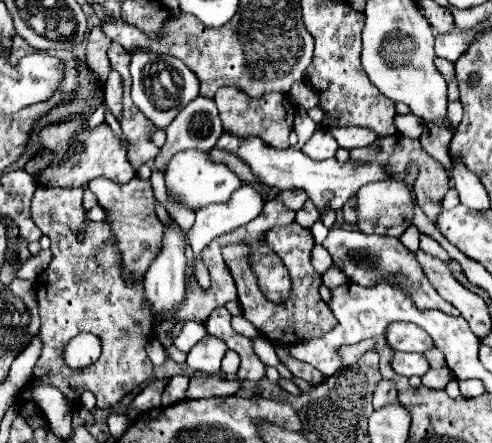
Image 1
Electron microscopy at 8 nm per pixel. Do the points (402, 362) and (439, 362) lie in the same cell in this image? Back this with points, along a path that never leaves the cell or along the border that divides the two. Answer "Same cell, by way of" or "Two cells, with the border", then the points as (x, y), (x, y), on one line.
Two cells, with the border (424, 353), (425, 358), (427, 359), (427, 362), (429, 363), (430, 367)

